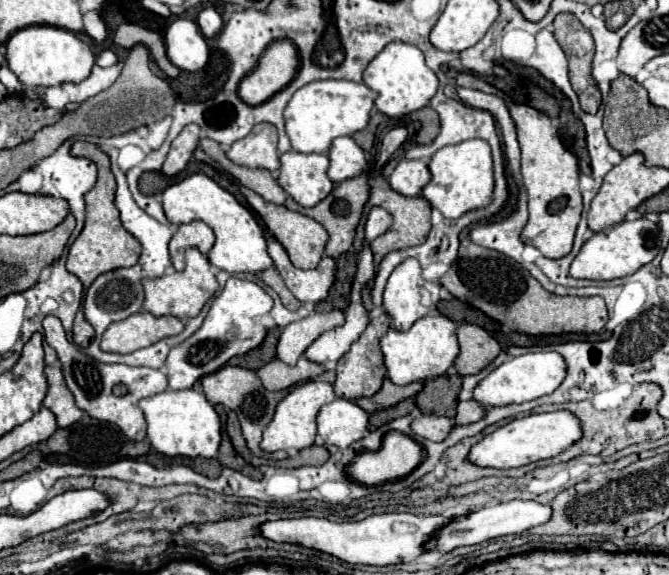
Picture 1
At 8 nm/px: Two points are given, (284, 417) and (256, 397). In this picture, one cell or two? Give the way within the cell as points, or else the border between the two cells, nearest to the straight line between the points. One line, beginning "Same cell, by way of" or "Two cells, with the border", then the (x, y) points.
Two cells, with the border (289, 390), (288, 394), (277, 404), (273, 419), (263, 430), (263, 437), (259, 448), (263, 452), (268, 453), (278, 451), (288, 451), (290, 453)

